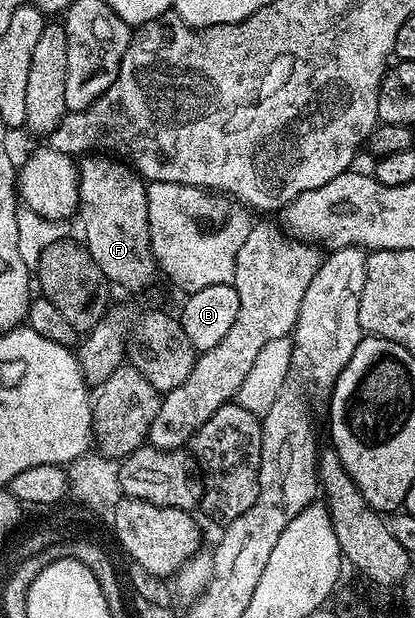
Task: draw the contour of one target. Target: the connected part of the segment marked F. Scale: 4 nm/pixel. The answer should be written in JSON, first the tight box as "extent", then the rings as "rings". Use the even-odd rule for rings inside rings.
{"extent":[78,156,158,290],"rings":[[[84,156],[79,159],[80,205],[78,218],[84,221],[83,245],[93,258],[94,264],[104,273],[109,283],[117,282],[128,290],[144,290],[155,278],[158,278],[156,257],[152,254],[152,241],[148,227],[148,187],[127,162],[115,156]]]}

